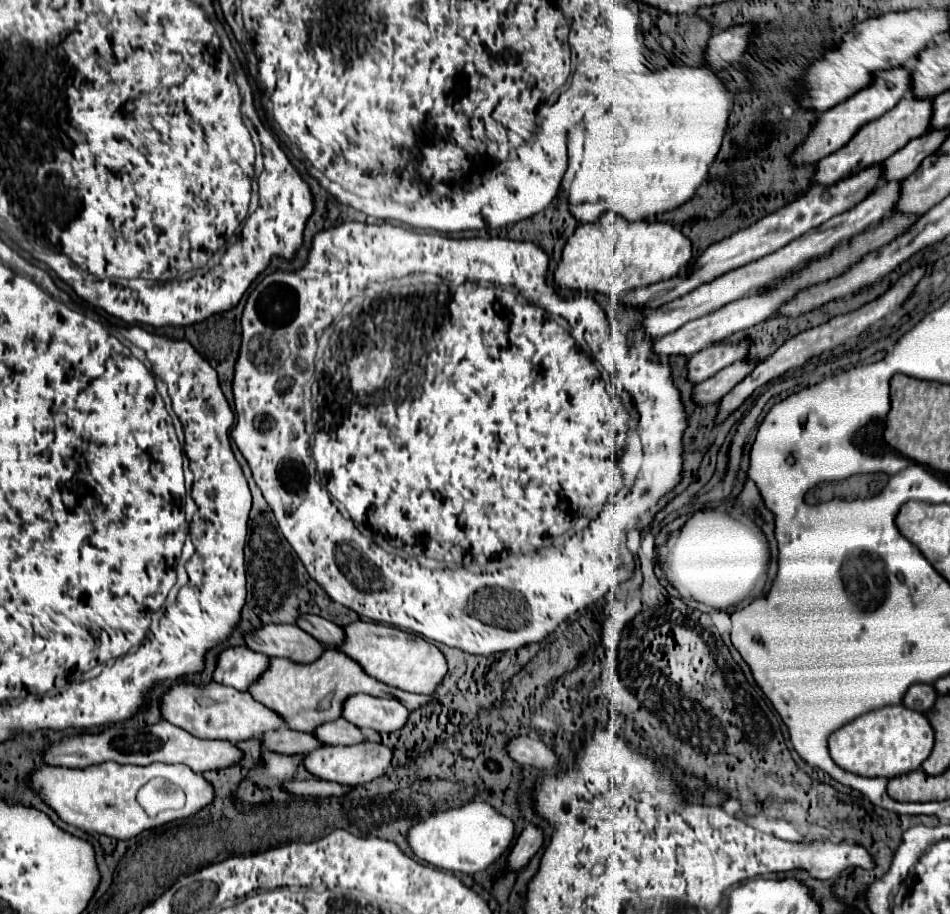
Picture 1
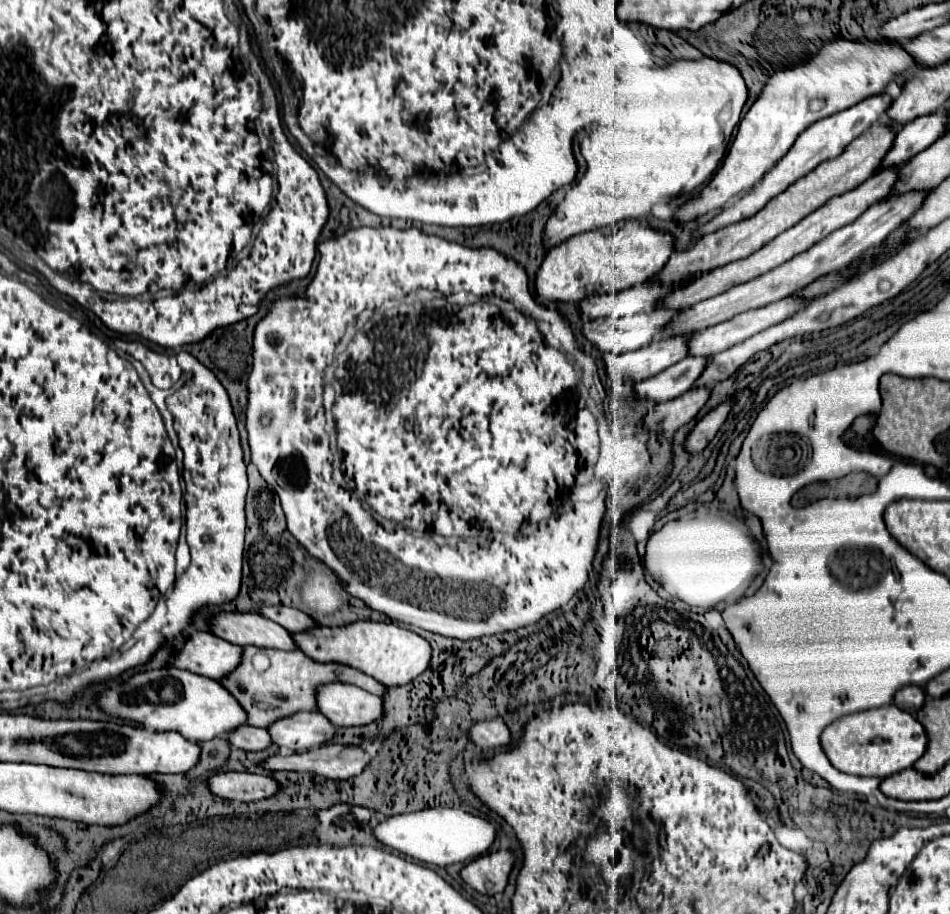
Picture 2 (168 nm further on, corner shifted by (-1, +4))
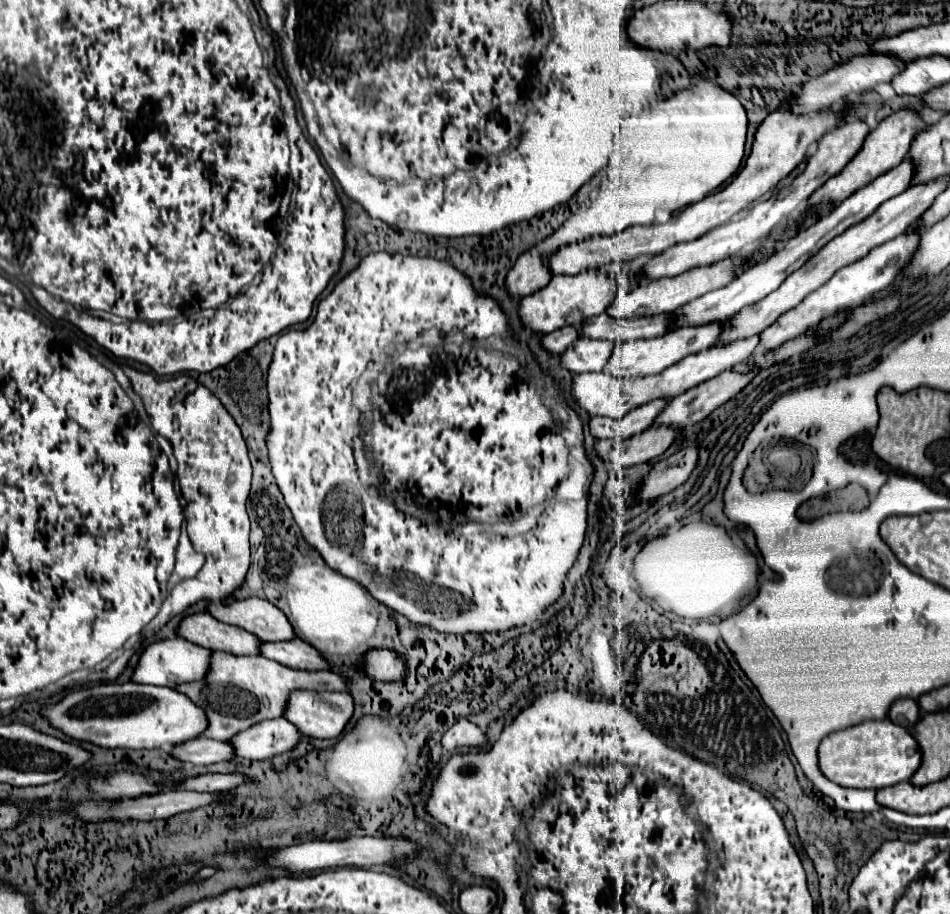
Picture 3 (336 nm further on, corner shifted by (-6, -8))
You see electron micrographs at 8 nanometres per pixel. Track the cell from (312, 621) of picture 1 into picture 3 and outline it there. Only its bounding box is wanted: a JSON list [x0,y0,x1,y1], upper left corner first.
[209,598,295,642]

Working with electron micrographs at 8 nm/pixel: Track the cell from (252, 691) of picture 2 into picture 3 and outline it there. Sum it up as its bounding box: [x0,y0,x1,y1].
[177,652,349,740]

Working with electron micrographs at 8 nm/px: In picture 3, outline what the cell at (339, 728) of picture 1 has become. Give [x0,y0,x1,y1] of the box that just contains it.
[231,718,305,760]

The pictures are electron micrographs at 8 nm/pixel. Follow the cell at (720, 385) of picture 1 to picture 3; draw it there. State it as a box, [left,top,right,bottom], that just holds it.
[595,426,679,468]

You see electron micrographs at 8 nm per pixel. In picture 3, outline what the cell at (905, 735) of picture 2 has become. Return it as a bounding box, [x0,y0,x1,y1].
[819,720,921,788]

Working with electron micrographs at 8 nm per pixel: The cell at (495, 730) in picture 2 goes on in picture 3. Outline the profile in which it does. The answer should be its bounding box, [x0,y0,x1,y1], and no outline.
[441,718,487,754]

